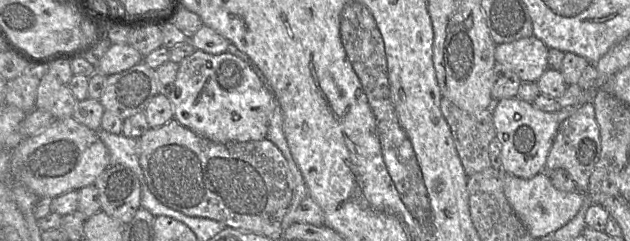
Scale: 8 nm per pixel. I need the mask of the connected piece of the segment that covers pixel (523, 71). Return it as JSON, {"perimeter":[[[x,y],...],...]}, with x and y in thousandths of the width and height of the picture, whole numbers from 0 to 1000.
{"perimeter":[[[844,145],[790,183],[786,249],[816,295],[829,340],[852,340],[870,286],[870,216],[871,199]]]}

